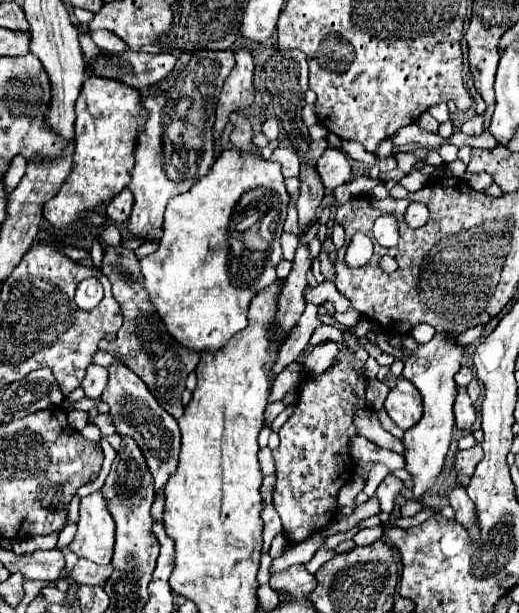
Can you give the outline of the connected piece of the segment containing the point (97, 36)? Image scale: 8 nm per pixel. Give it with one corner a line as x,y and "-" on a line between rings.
92,31
92,39
100,49
104,49
108,53
120,53
120,51
128,49
124,45
124,41
120,37
116,37
114,33
110,33
110,31

